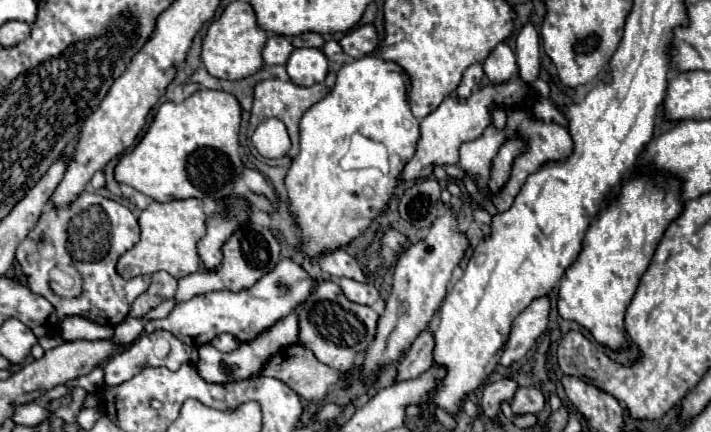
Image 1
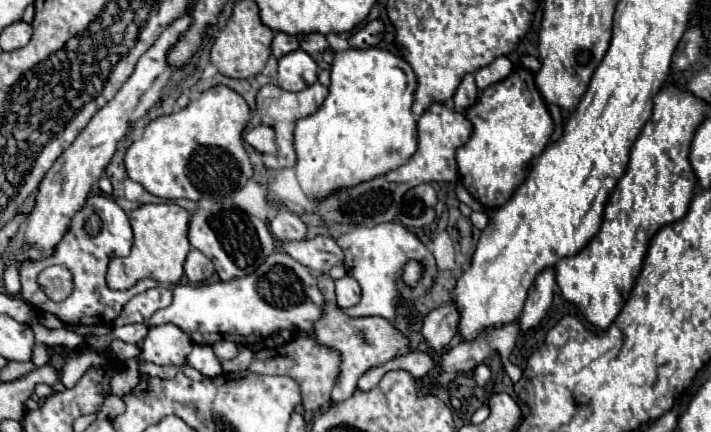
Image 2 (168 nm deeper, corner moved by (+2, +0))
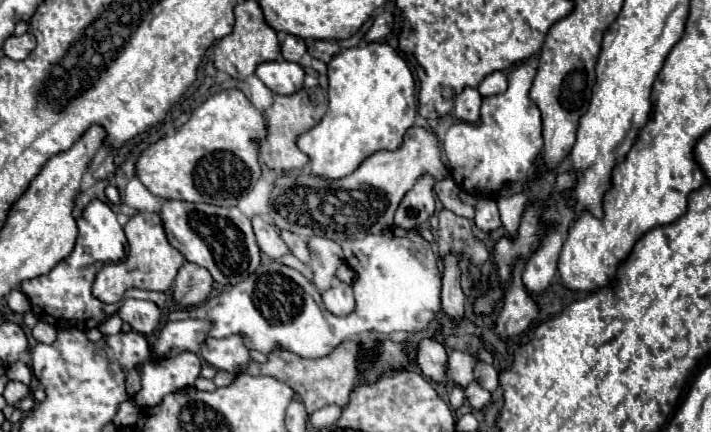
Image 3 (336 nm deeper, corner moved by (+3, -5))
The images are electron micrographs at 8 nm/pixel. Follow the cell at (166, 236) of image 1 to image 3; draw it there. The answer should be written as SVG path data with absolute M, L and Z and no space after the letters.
M137 213L125 223L125 235L129 243L129 253L123 263L107 263L95 277L93 297L103 303L117 303L127 289L147 289L147 291L169 291L173 279L183 265L183 255L169 245L161 219L157 213Z

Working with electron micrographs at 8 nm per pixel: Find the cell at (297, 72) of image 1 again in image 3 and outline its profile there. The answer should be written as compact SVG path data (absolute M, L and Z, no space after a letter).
M269 61L255 69L255 75L277 95L293 95L303 87L303 69L289 61Z

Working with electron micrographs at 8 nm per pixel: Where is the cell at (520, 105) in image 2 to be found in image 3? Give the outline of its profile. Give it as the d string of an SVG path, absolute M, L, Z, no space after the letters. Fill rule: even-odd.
M527 63L509 71L509 87L505 93L485 97L479 123L455 123L447 129L443 147L449 159L449 171L463 191L477 191L485 197L495 197L509 183L525 181L533 169L533 161L541 153L541 113L529 99L535 69ZM473 169L473 173L471 173Z

